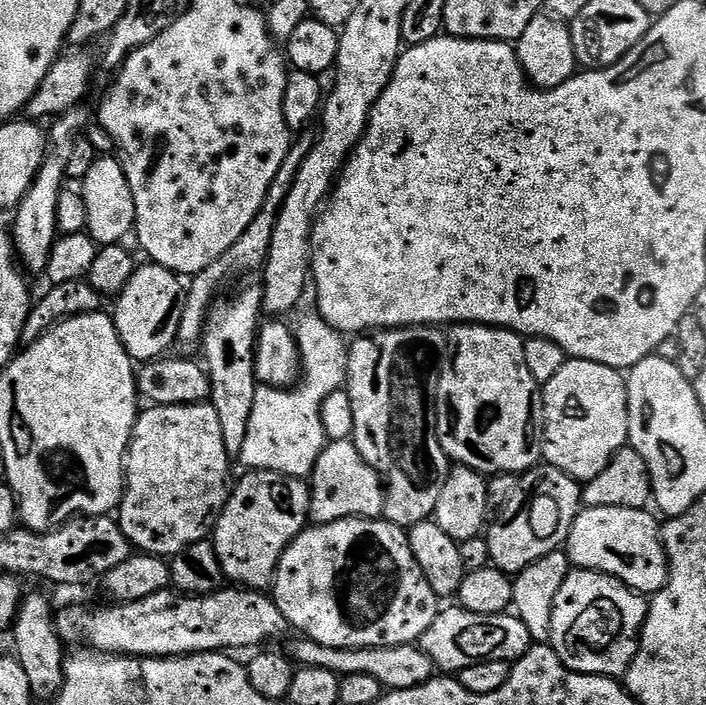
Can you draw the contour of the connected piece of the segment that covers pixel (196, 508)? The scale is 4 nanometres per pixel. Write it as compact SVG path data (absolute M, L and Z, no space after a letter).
M211 402L148 406L145 409L145 412L143 409L137 415L136 425L132 427L132 440L128 444L126 457L124 497L120 500L118 523L133 549L150 556L171 558L186 550L186 546L209 539L230 495L230 457L226 444L222 442L218 410L214 410Z

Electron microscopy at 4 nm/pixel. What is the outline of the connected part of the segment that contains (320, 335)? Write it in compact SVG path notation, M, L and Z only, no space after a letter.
M319 314L311 315L302 317L300 325L294 328L296 347L300 349L302 379L295 386L260 386L256 389L254 410L250 410L250 430L246 430L246 443L238 457L245 469L308 478L322 454L326 443L320 413L322 402L345 387L348 348L341 333L330 327Z

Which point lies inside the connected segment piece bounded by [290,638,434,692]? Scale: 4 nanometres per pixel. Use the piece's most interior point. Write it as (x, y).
(402, 667)

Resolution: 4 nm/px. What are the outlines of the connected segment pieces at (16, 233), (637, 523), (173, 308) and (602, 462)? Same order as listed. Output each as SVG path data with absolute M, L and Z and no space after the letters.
M84 107L71 108L63 116L51 121L52 132L50 128L47 133L48 153L44 155L44 161L30 186L30 190L26 190L22 202L16 205L14 209L16 221L10 224L10 235L19 263L25 273L47 273L48 263L50 262L50 250L55 246L58 239L56 215L58 214L58 202L62 191L60 183L65 183L66 173L70 166L70 158L74 151L74 142L81 139L82 133L94 120L93 109L91 112L90 109Z
M602 506L601 508L581 507L580 513L574 518L574 526L570 526L570 534L568 535L568 542L566 545L569 560L572 561L576 568L589 568L591 572L604 572L607 576L613 576L634 592L641 594L655 594L661 592L661 590L668 585L668 554L664 551L661 525L659 523L656 525L656 520L650 513L651 511L643 508L619 508L618 506Z
M144 262L141 268L139 265L133 271L130 282L126 282L126 286L114 300L118 338L133 361L159 360L167 353L164 351L168 347L176 344L178 322L182 322L185 295L185 281L176 273L163 268L161 264Z
M569 358L542 388L542 456L551 467L562 470L577 482L598 478L610 458L628 444L628 386L621 369L602 366L598 362Z

